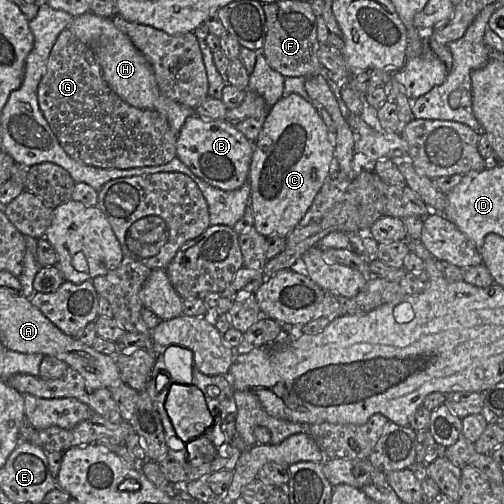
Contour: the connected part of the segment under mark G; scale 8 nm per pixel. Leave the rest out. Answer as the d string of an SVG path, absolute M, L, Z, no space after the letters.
M64 29L48 58L47 69L38 87L41 112L62 148L75 160L100 168L131 169L160 166L176 158L177 135L167 119L155 110L140 109L123 101L106 83L101 67L91 48Z

